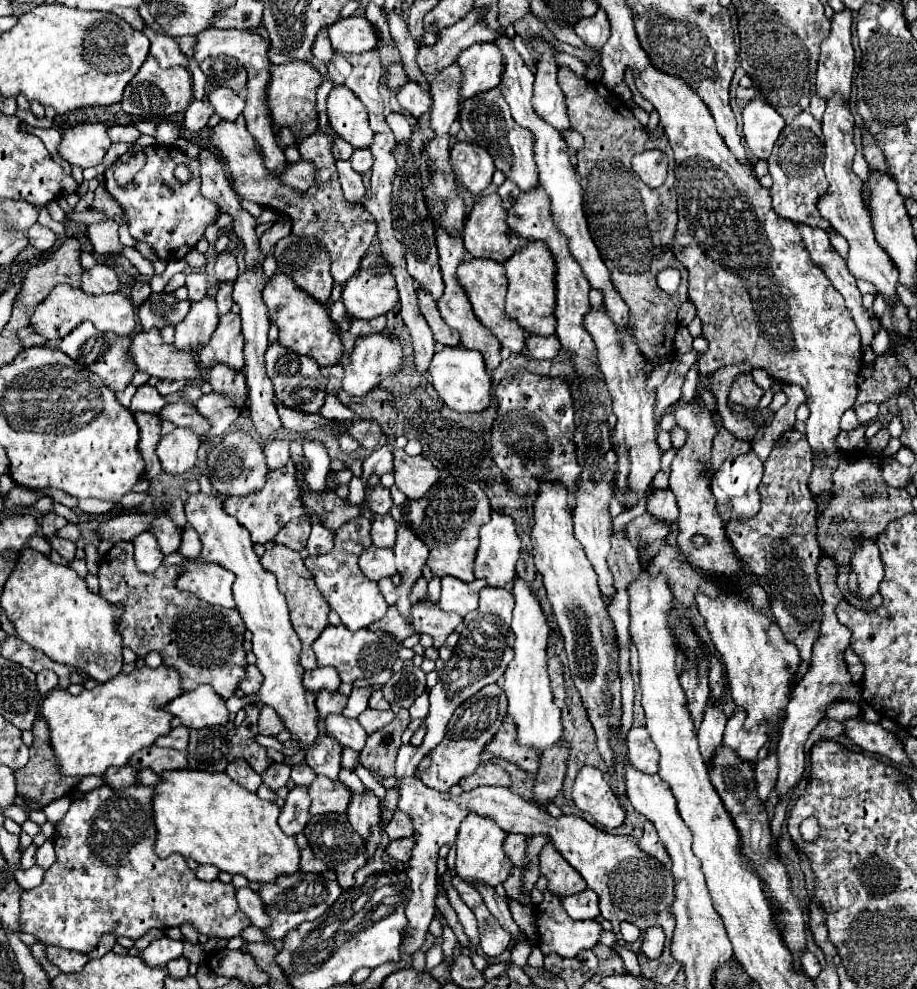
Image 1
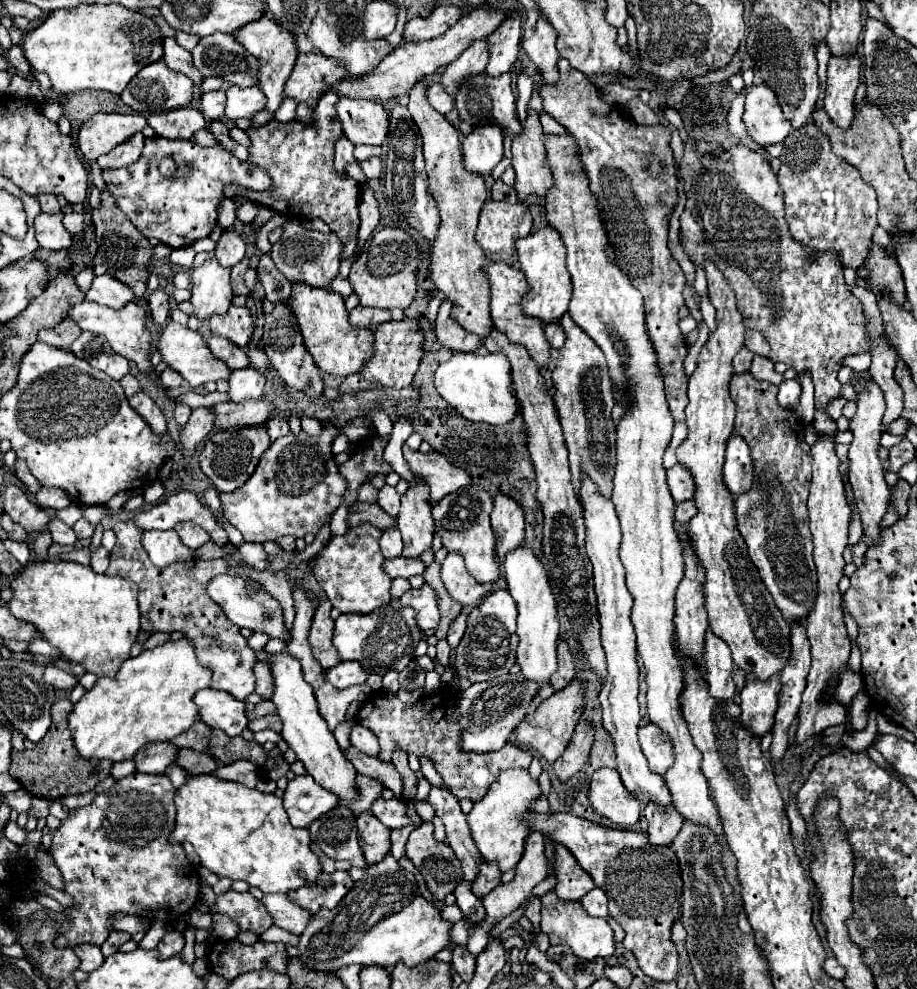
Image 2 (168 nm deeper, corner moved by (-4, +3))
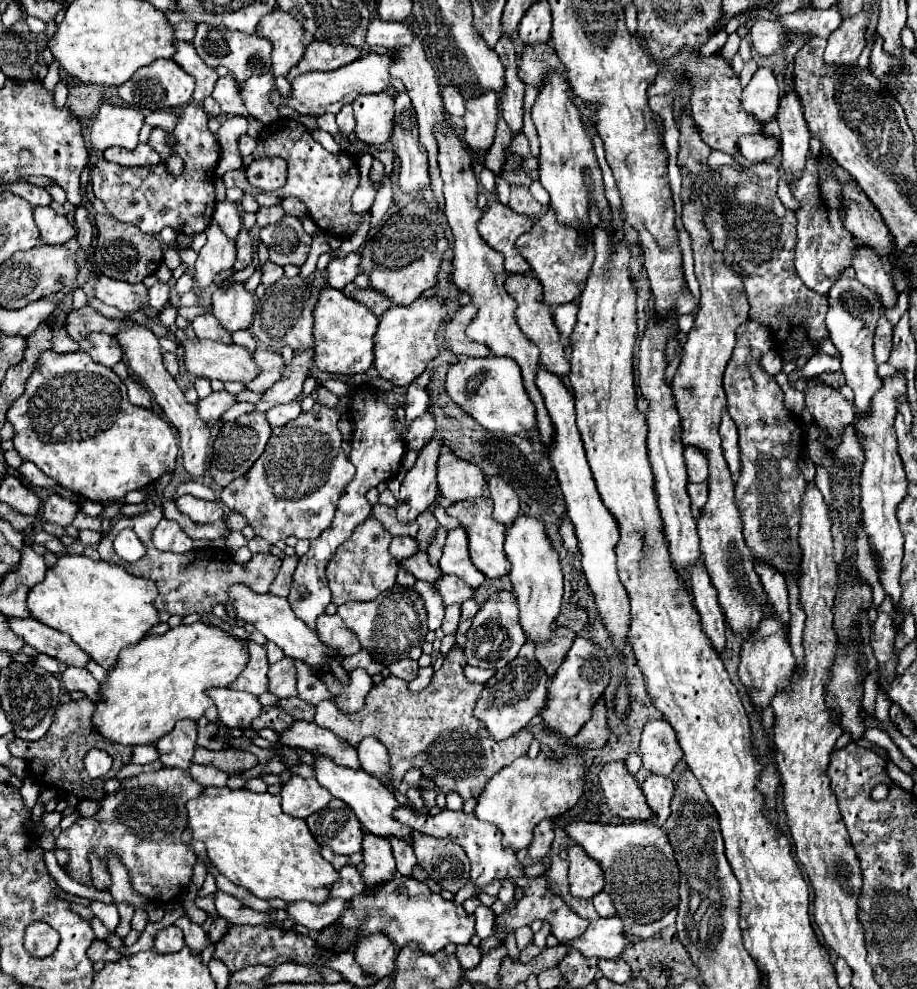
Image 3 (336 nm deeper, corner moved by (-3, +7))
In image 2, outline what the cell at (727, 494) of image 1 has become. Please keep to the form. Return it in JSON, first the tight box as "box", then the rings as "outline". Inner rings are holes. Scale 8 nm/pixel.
{"box":[722,433,754,497],"outline":[[[734,433],[726,445],[726,463],[722,469],[724,485],[732,493],[732,497],[736,497],[752,489],[752,477],[754,459],[748,451],[748,443],[744,443],[744,439]]]}

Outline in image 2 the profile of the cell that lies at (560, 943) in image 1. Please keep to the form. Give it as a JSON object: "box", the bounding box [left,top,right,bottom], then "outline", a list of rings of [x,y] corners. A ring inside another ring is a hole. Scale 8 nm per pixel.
{"box":[540,891,614,959],"outline":[[[554,891],[546,893],[544,897],[540,897],[542,901],[542,921],[540,921],[540,929],[548,935],[550,945],[558,945],[564,943],[568,945],[574,955],[582,957],[582,959],[594,959],[594,957],[608,957],[614,953],[614,931],[608,925],[606,919],[600,917],[590,917],[578,901],[562,901],[556,897]]]}

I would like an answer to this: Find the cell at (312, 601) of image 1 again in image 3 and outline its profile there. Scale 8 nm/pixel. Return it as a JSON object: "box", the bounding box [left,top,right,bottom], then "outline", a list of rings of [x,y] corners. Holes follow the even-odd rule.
{"box":[317,615,361,657],"outline":[[[321,615],[317,619],[317,633],[323,643],[333,649],[339,649],[339,653],[345,657],[351,657],[361,649],[361,643],[355,639],[355,633],[345,627],[339,615]]]}

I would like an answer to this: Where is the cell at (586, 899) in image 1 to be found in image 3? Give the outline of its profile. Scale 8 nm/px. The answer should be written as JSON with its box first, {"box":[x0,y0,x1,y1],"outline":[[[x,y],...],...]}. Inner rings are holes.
{"box":[591,891,615,917],"outline":[[[605,891],[597,893],[591,901],[593,901],[593,905],[595,905],[595,909],[597,909],[597,913],[599,913],[601,917],[613,917],[613,915],[615,915],[613,901],[611,901],[611,897],[609,897]]]}

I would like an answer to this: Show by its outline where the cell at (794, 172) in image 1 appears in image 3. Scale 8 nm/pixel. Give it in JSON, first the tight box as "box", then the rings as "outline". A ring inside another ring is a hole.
{"box":[791,157,857,295],"outline":[[[821,157],[807,159],[803,175],[791,187],[795,199],[799,201],[801,209],[797,211],[797,251],[795,251],[795,267],[801,281],[819,295],[827,295],[829,287],[837,281],[839,273],[845,267],[851,267],[851,257],[857,249],[853,235],[843,227],[839,215],[841,203],[841,185],[837,179],[831,177],[831,167]]]}

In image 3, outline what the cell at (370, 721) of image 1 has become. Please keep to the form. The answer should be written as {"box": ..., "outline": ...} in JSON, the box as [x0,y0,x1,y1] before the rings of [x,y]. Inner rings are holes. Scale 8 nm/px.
{"box":[315,645,533,799],"outline":[[[457,645],[447,653],[443,667],[435,671],[425,689],[409,691],[403,679],[389,675],[371,689],[367,705],[359,713],[345,715],[339,713],[333,701],[321,701],[317,705],[315,723],[341,735],[343,741],[355,748],[370,735],[383,741],[391,757],[391,779],[395,785],[399,785],[409,767],[417,767],[423,777],[435,781],[439,793],[447,795],[449,791],[455,791],[463,799],[477,799],[495,771],[511,765],[517,757],[527,753],[533,735],[529,729],[523,729],[499,743],[491,739],[491,733],[473,715],[475,703],[485,685],[469,681],[463,675],[465,665],[463,647]]]}

